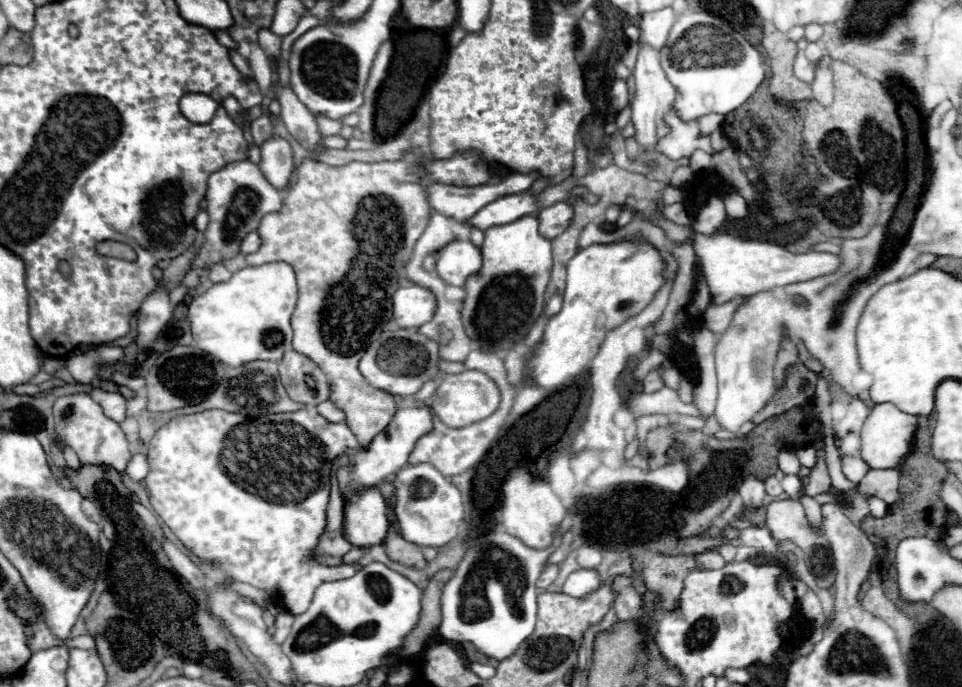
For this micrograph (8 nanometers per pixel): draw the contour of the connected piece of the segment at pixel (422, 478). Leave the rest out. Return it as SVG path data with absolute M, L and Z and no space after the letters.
M422 463L410 469L402 469L396 479L396 517L400 531L406 541L412 541L420 547L444 547L460 533L464 521L464 507L460 491L432 465Z

